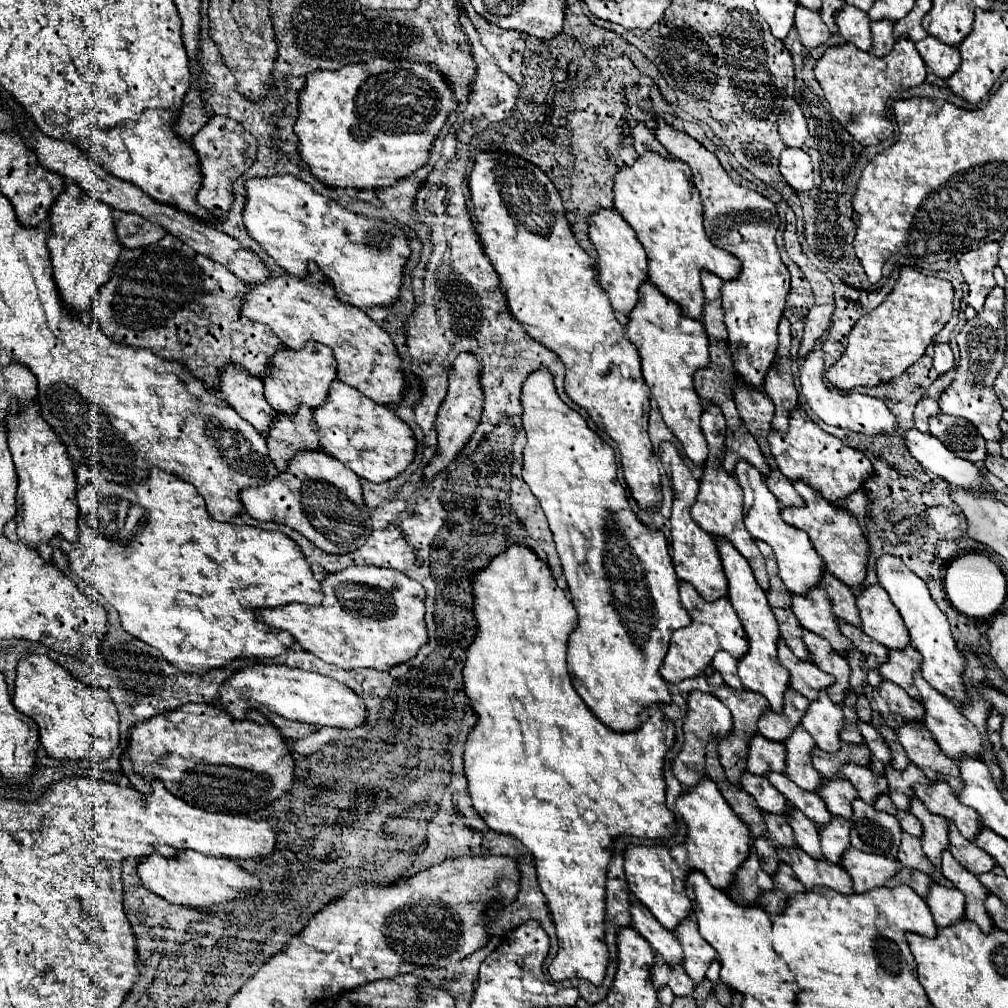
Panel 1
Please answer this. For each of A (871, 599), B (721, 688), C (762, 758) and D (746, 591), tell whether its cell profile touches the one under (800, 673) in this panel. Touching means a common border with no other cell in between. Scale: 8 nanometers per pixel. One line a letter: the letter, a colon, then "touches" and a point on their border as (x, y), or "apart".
A: apart
B: apart
C: apart
D: touches (780, 662)

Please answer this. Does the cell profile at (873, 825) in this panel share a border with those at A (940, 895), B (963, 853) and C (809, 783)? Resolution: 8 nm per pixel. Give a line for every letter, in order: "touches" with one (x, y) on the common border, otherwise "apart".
A: apart
B: apart
C: apart

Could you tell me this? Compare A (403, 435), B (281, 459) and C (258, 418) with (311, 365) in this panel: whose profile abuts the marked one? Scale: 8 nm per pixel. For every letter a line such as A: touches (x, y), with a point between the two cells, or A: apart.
A: touches (326, 396)
B: touches (295, 409)
C: touches (265, 397)

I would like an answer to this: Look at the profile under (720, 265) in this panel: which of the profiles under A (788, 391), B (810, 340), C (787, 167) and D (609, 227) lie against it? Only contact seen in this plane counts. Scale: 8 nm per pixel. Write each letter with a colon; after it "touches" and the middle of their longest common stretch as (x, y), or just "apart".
A: apart
B: apart
C: apart
D: touches (636, 237)

